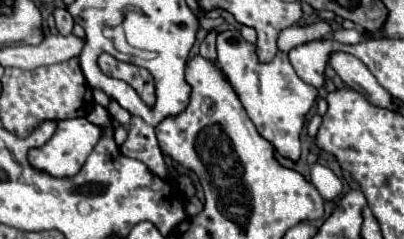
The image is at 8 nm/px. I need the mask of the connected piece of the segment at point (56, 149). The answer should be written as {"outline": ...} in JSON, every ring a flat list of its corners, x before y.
{"outline":[[76,117,76,119,64,119,58,123,56,133,52,135,52,139,38,147,38,149,30,149,28,151,28,159,36,169,42,169,54,177,72,177,80,171,80,167,84,165,86,157,90,155,90,151,94,149,94,145,100,141,104,129,100,125,88,123,86,117]]}

